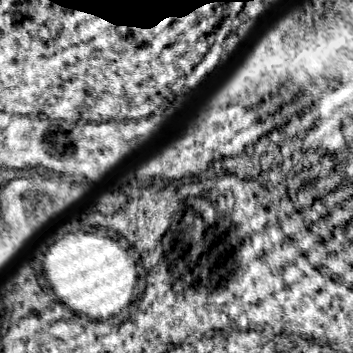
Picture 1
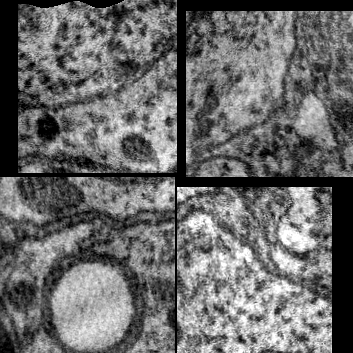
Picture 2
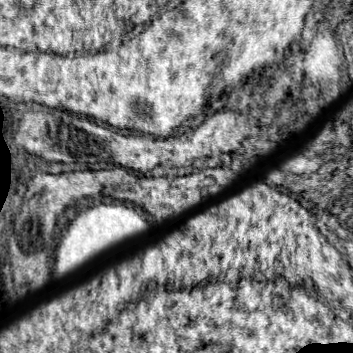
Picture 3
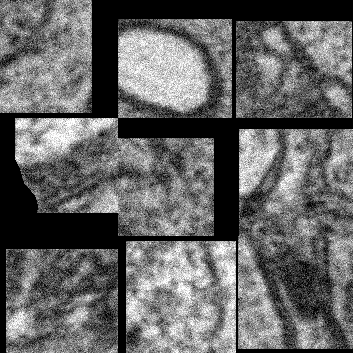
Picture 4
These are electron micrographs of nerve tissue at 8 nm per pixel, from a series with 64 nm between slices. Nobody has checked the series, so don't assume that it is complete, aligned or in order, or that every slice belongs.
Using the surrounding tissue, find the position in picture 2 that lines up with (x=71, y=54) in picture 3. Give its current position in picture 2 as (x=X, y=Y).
(x=63, y=105)

